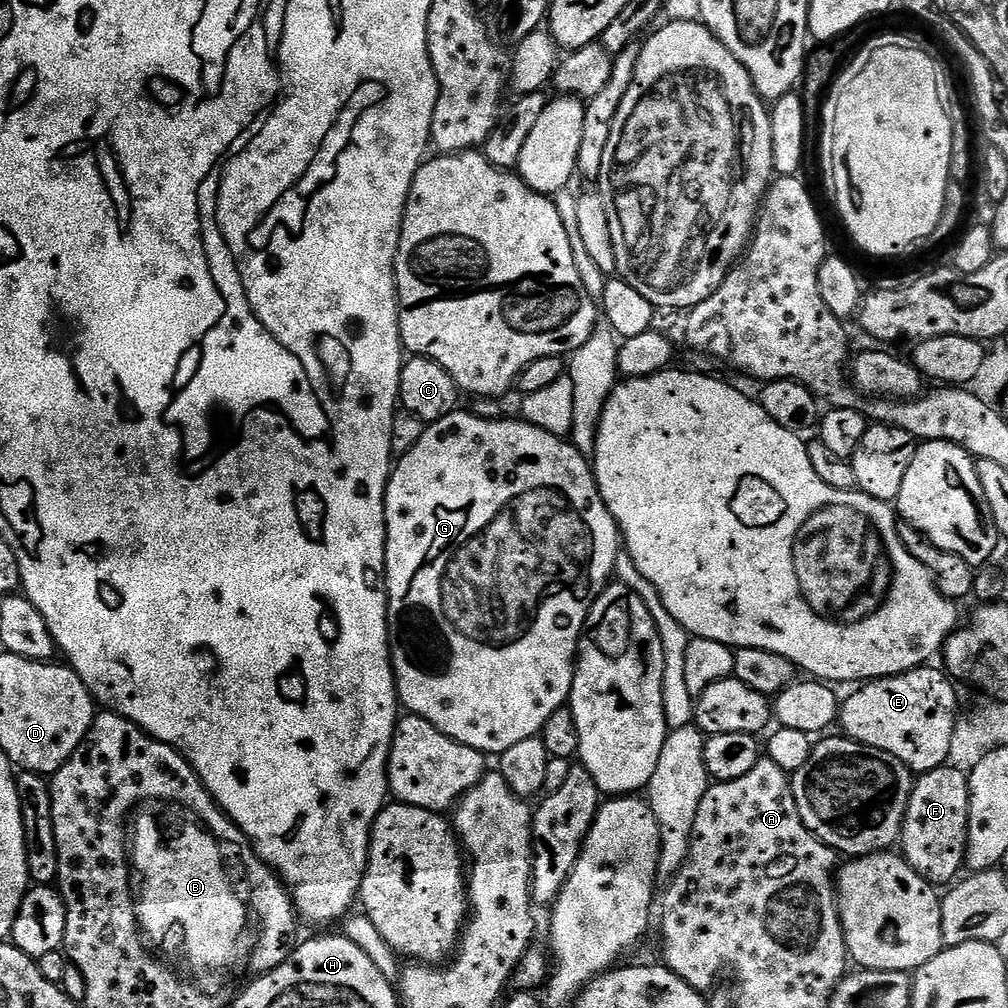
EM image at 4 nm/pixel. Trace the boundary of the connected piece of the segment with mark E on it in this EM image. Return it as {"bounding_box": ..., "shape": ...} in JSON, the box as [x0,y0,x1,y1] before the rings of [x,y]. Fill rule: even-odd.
{"bounding_box":[838,667,958,774],"shape":[[[932,667],[911,668],[897,676],[861,683],[857,692],[843,697],[838,717],[839,731],[847,739],[886,753],[905,769],[912,771],[913,768],[913,773],[923,774],[945,767],[958,721],[957,685],[939,667]]]}

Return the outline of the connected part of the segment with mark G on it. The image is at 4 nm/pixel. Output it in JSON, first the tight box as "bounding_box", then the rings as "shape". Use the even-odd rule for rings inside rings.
{"bounding_box":[384,410,622,754],"shape":[[[457,410],[442,418],[438,422],[425,427],[422,438],[418,438],[418,446],[410,450],[405,456],[395,461],[394,467],[388,478],[388,489],[384,495],[384,517],[386,518],[386,530],[388,541],[386,542],[386,566],[384,567],[384,583],[388,589],[388,647],[392,653],[392,670],[396,674],[396,691],[401,705],[404,704],[409,713],[420,716],[426,722],[430,722],[442,734],[470,746],[474,750],[485,754],[499,754],[510,750],[510,746],[518,746],[518,742],[526,742],[539,737],[542,726],[546,726],[546,718],[554,714],[554,710],[565,707],[569,703],[572,694],[572,683],[576,673],[576,658],[580,646],[580,638],[584,635],[584,623],[588,620],[588,612],[592,604],[600,596],[601,592],[608,587],[613,579],[615,559],[622,550],[622,537],[620,529],[616,526],[616,520],[610,514],[606,502],[596,485],[596,476],[592,473],[589,457],[579,452],[565,437],[555,436],[536,425],[532,425],[523,418],[516,420],[500,420],[501,418],[489,418],[477,416],[471,411]]]}

